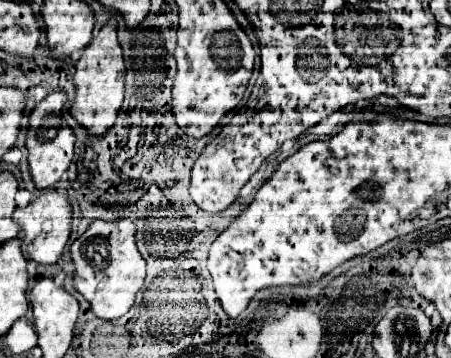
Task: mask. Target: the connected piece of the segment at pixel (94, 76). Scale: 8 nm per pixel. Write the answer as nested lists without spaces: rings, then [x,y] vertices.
[[[110,19],[102,29],[94,33],[90,45],[84,47],[82,57],[78,59],[74,71],[76,101],[72,105],[72,115],[76,117],[78,125],[88,129],[90,135],[102,135],[114,125],[120,105],[124,101],[124,75],[126,75],[126,65],[116,35],[116,19]]]

